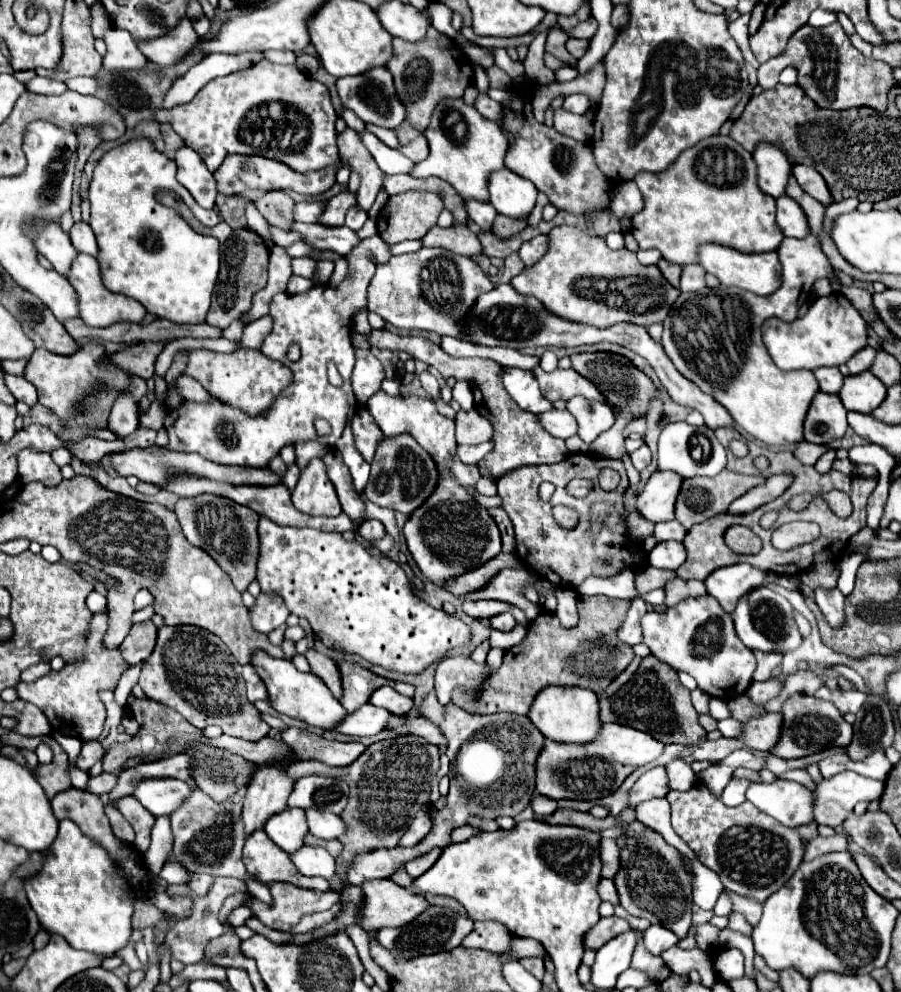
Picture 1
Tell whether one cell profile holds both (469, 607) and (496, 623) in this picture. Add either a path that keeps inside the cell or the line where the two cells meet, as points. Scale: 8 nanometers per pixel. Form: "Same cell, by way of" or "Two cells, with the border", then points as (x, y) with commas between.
Two cells, with the border (489, 619), (491, 617), (494, 617), (495, 615), (500, 615), (501, 613), (507, 612), (513, 615), (513, 617), (516, 619), (516, 624)

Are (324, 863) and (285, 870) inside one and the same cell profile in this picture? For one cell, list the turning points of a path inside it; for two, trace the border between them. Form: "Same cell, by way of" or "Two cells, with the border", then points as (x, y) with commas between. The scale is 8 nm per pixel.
Two cells, with the border (290, 854), (295, 867), (303, 875), (323, 878), (332, 883)

